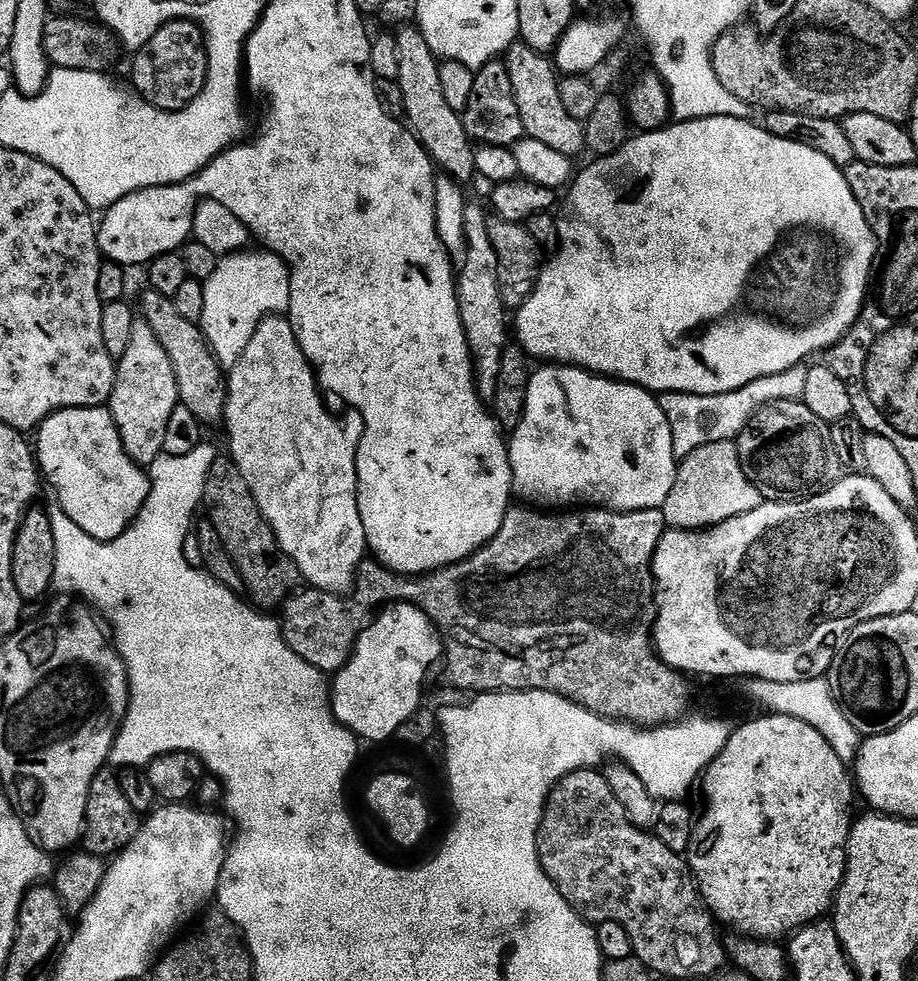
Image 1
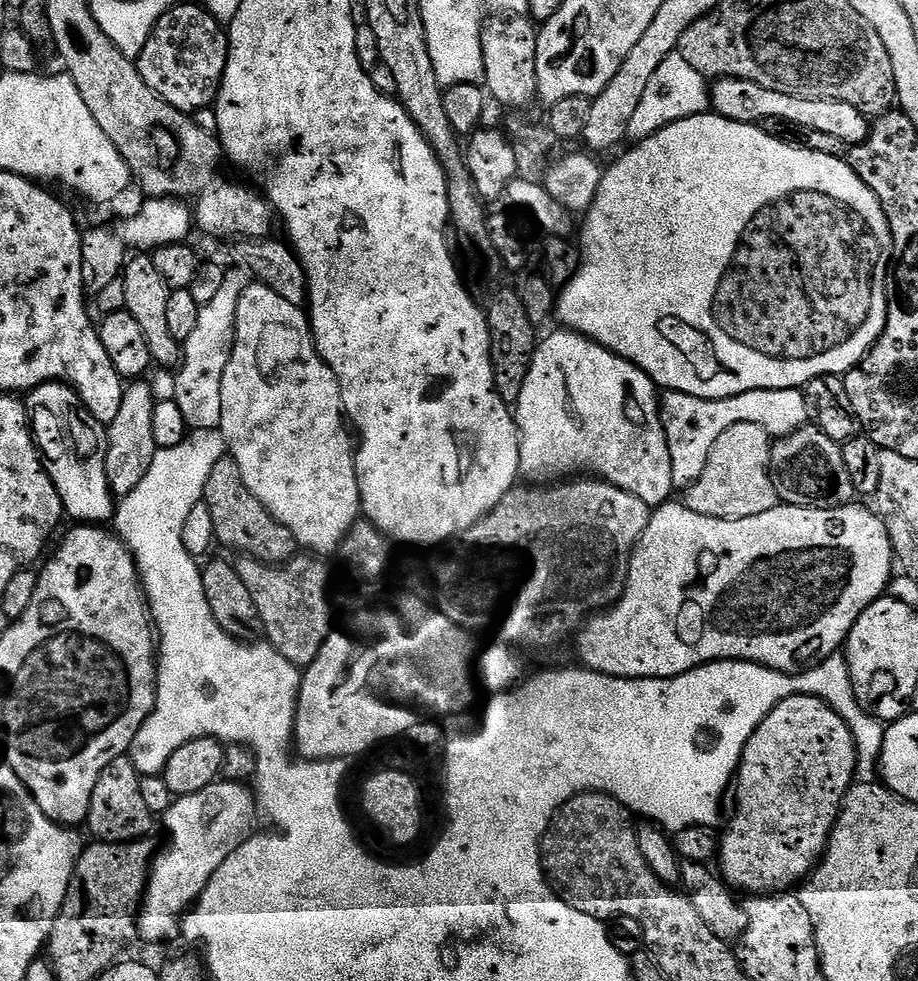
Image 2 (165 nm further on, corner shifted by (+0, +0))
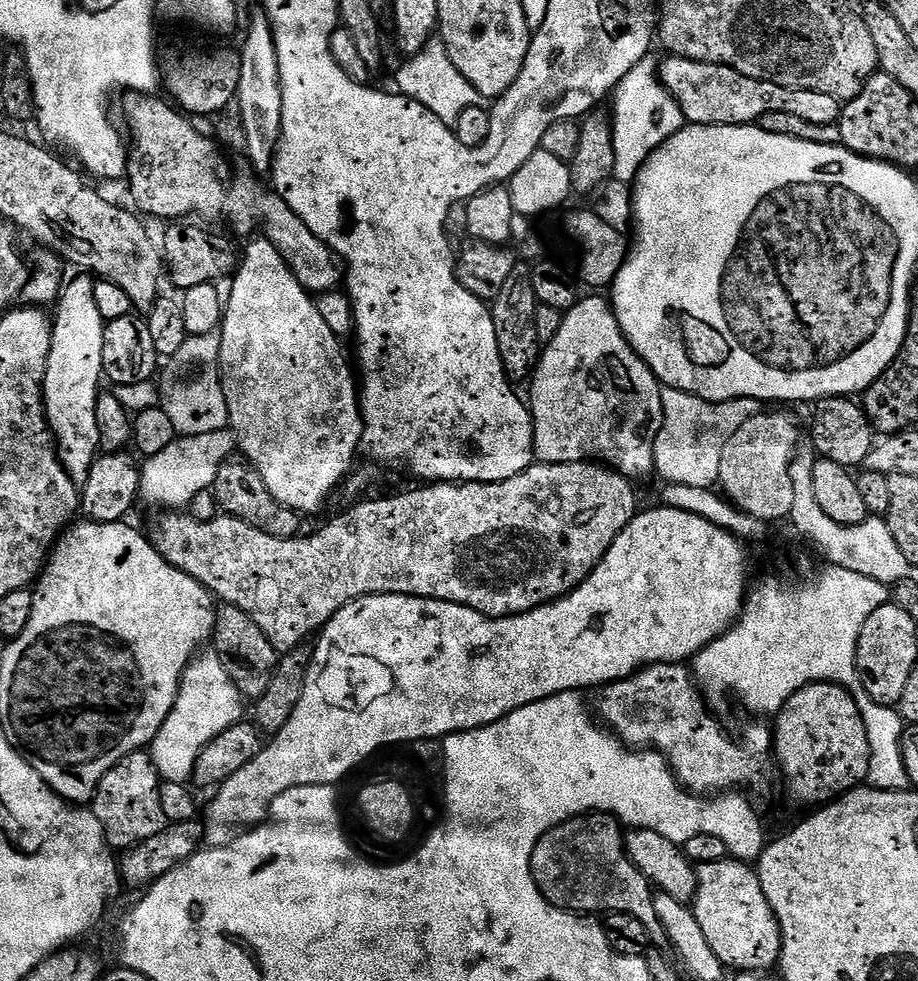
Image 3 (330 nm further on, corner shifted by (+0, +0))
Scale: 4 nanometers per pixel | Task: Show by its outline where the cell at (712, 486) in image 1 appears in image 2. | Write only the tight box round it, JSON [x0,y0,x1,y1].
[682,422,778,520]

